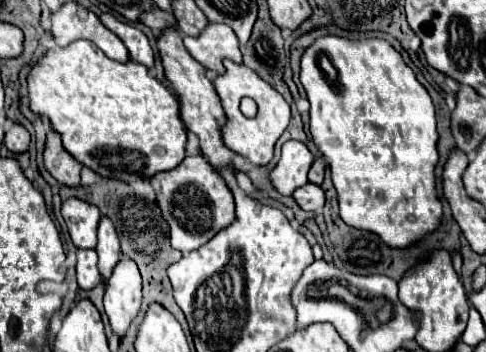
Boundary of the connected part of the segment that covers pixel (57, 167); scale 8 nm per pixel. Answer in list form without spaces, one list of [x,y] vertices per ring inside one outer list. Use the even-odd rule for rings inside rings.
[[[51,129],[47,133],[47,141],[45,141],[45,167],[47,171],[63,185],[69,187],[77,187],[79,185],[79,173],[83,169],[83,165],[71,155],[67,153],[67,149],[61,143],[61,137],[55,129]]]

